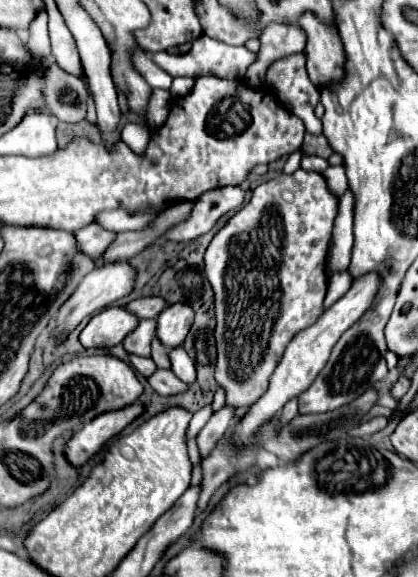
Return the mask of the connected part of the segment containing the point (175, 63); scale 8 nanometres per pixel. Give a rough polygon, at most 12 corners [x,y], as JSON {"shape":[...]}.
{"shape":[[193,41],[185,55],[159,51],[151,61],[171,77],[243,77],[255,61],[245,47]]}

